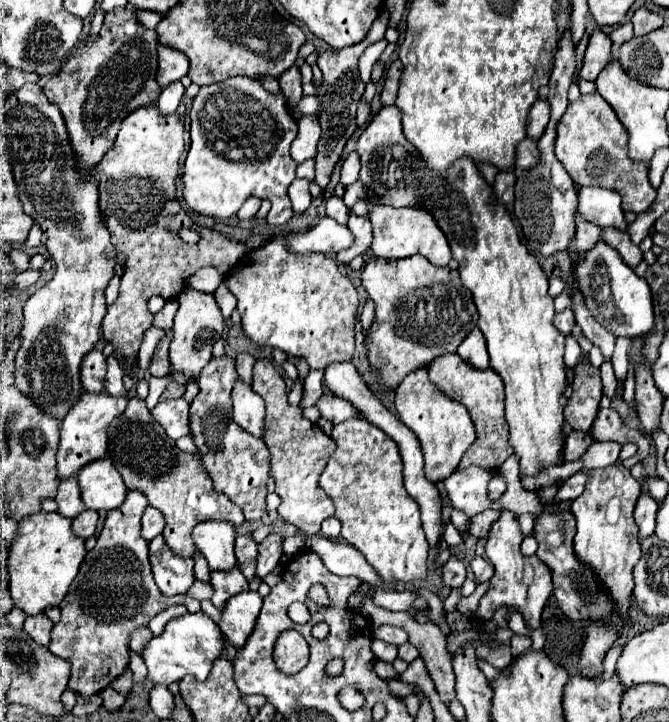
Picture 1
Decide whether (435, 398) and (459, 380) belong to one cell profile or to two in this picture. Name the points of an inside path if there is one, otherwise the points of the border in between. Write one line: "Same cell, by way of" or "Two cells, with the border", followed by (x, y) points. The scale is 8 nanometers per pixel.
Two cells, with the border (427, 365), (429, 379), (452, 400), (467, 408), (475, 426), (475, 442), (463, 455), (458, 468)

